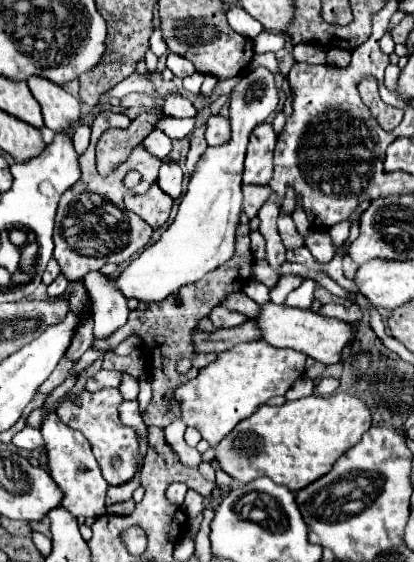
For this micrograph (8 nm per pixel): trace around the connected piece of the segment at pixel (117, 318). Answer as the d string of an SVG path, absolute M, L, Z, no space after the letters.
M92 271L84 277L84 285L92 299L92 319L94 319L94 337L106 337L120 329L128 319L126 297L116 289L116 279L100 271Z

